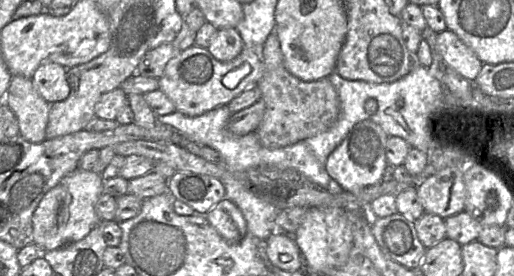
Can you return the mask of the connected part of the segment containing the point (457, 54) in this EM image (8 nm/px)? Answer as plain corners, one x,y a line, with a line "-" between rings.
447,29
438,33
436,44
448,68
455,70
471,82
475,81
483,63
454,32

